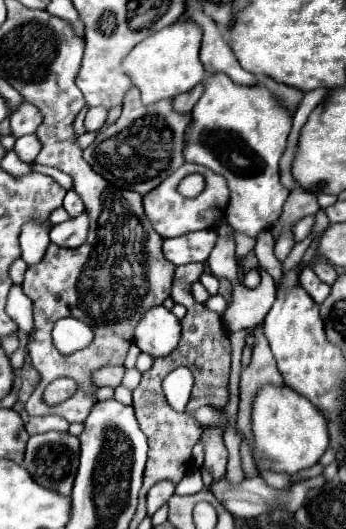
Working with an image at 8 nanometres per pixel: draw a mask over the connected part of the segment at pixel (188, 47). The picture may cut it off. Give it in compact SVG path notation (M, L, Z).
M179 19L177 23L163 27L159 33L153 33L145 41L141 41L123 59L123 71L129 73L131 81L139 87L145 105L161 99L173 99L179 93L193 89L199 81L205 79L205 69L199 59L201 39L203 39L203 29L195 21Z

